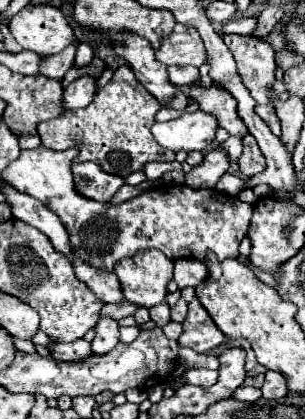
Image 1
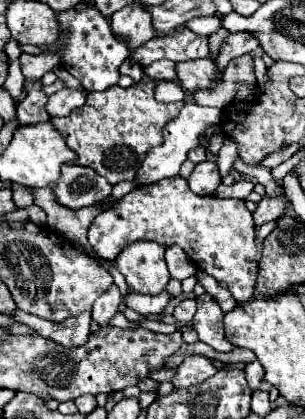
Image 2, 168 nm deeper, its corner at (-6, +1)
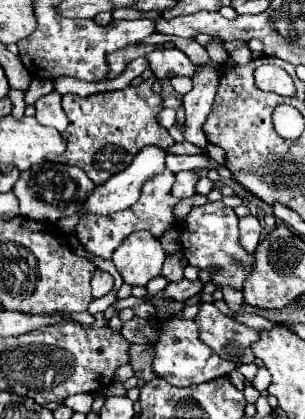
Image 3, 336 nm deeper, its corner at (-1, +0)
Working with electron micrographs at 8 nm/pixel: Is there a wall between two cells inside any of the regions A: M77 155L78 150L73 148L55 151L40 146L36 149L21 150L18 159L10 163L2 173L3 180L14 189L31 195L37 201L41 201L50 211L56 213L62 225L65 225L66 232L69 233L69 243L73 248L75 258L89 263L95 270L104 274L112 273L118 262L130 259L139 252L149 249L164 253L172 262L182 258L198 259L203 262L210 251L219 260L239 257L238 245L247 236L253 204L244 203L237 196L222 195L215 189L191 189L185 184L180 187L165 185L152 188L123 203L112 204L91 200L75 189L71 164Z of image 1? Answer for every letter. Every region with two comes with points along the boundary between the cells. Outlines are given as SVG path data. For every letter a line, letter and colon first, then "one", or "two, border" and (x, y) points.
A: one

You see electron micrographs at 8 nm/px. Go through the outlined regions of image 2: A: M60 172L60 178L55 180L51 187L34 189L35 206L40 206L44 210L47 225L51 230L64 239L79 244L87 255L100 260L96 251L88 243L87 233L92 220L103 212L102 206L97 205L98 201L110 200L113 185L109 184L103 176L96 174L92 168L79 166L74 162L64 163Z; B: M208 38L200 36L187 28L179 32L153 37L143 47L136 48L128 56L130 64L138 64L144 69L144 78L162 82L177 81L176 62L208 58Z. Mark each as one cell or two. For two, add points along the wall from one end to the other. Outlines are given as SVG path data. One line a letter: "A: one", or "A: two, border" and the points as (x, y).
A: two, border (49, 187), (53, 197), (61, 205), (71, 209), (96, 205)
B: two, border (174, 63), (167, 58), (161, 58), (143, 68)

